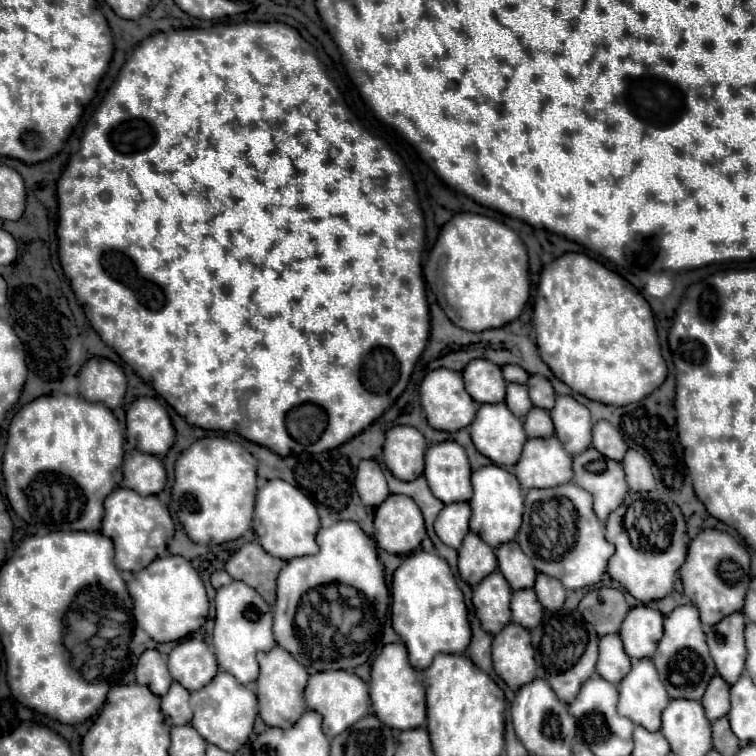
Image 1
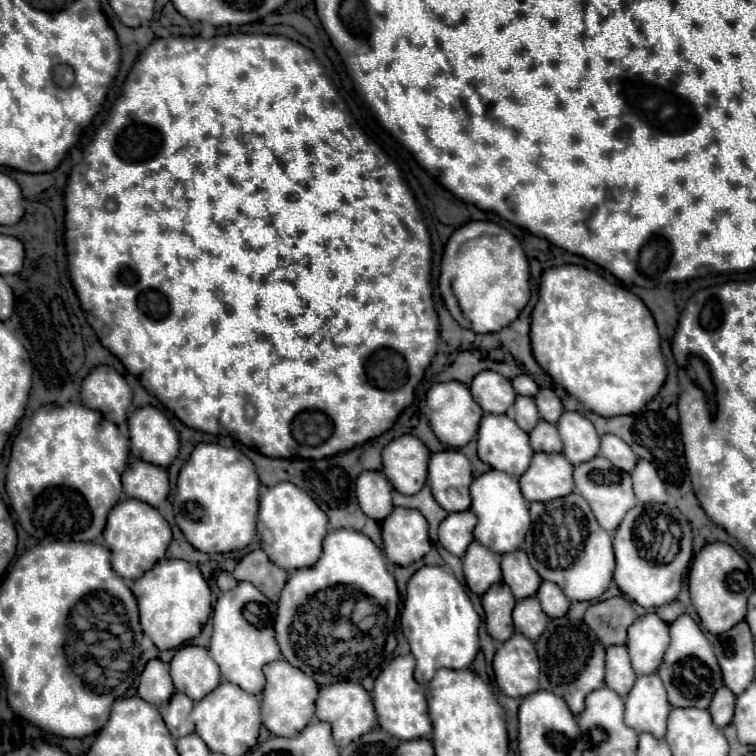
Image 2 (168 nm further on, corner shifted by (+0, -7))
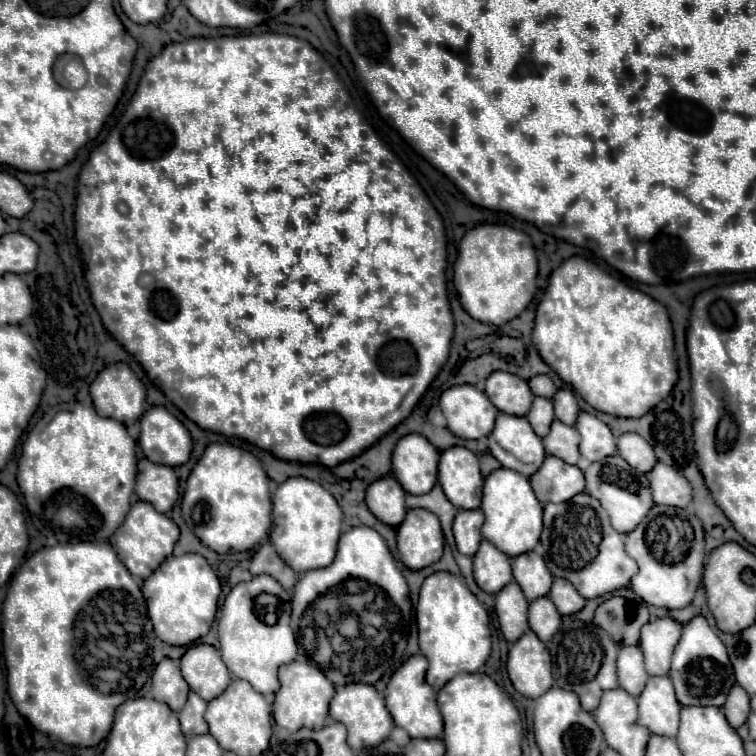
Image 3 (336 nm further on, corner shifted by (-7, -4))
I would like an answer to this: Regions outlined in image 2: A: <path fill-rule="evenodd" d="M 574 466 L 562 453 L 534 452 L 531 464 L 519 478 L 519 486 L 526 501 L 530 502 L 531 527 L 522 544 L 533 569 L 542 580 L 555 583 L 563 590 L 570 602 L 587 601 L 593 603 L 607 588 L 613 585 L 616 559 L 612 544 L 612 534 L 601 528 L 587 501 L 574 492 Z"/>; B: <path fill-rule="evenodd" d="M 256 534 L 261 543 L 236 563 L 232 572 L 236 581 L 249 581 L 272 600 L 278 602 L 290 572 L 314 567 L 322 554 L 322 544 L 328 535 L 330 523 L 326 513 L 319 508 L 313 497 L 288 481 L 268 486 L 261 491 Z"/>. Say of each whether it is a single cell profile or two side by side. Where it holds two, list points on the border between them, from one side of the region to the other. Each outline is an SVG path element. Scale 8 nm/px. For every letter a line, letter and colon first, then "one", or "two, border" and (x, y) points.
A: two, border (573, 492), (544, 502), (530, 502)
B: two, border (257, 546), (270, 559), (289, 572)

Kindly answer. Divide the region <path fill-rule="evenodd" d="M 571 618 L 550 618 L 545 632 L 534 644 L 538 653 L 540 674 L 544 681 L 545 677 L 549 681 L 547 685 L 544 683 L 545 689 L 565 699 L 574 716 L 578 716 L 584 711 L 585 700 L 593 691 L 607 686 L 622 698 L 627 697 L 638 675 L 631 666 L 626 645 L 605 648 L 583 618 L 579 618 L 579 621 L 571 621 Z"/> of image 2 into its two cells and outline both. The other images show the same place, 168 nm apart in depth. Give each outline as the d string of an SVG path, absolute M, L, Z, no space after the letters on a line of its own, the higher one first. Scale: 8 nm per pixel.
M550 618L545 632L534 644L538 653L540 674L544 681L545 677L549 681L547 685L544 683L545 689L565 699L574 716L578 716L586 707L585 700L588 695L606 686L606 648L583 618L579 618L579 621L571 621L571 618Z
M616 645L606 648L606 686L624 698L631 692L636 679L638 675L631 666L627 646Z

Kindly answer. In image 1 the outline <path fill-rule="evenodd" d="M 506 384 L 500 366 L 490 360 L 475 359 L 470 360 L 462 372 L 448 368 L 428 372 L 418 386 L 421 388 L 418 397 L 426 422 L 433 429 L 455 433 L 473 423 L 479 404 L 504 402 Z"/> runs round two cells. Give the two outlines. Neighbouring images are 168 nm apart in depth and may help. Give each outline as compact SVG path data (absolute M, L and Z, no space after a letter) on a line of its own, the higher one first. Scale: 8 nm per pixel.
M470 360L462 370L462 379L467 393L478 404L504 402L507 382L501 367L493 361Z
M436 368L424 376L419 388L421 388L421 395L418 394L418 397L424 417L433 429L455 433L473 423L479 404L467 393L462 372Z

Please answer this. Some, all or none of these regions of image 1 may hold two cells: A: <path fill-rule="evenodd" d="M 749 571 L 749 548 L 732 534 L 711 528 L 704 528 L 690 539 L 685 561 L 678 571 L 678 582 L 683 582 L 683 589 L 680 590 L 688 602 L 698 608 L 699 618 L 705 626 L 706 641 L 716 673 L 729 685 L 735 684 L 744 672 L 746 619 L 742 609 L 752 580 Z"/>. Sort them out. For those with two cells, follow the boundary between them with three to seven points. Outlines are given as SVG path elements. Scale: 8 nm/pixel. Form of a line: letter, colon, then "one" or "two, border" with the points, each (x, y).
A: two, border (741, 611), (725, 615), (713, 625), (705, 627)

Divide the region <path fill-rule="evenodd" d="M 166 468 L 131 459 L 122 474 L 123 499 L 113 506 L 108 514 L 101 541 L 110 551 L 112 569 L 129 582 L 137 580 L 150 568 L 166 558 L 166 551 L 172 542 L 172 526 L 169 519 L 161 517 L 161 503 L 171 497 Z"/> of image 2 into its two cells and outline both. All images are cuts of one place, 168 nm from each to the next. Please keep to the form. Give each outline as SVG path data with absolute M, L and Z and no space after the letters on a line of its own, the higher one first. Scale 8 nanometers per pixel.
M131 459L122 474L124 497L147 503L161 509L161 503L171 497L166 468L144 463L141 459Z
M126 498L113 506L108 514L101 541L110 551L112 569L129 582L137 580L150 568L166 558L166 551L172 542L172 526L169 519L161 517L161 509L150 507L140 500Z

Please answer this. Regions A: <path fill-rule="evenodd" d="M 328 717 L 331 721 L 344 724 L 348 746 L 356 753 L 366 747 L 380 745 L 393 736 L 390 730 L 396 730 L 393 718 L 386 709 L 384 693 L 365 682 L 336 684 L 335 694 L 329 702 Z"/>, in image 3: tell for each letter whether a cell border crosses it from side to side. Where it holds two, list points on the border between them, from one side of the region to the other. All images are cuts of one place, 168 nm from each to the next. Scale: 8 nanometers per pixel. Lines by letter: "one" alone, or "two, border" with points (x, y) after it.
A: one

